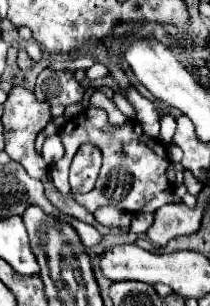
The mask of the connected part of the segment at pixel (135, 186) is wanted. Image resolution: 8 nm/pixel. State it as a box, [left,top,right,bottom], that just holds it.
[50,107,174,213]

